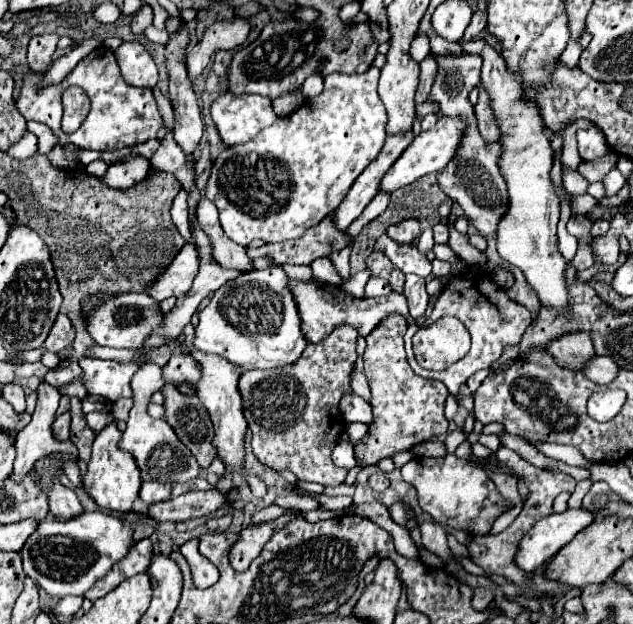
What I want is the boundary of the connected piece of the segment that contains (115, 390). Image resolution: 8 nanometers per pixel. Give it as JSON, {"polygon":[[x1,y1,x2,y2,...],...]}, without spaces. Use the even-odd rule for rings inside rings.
{"polygon":[[82,359,80,367,84,371,84,387,90,395,100,395,110,403,122,397,130,397,130,379,138,367,136,363]]}

